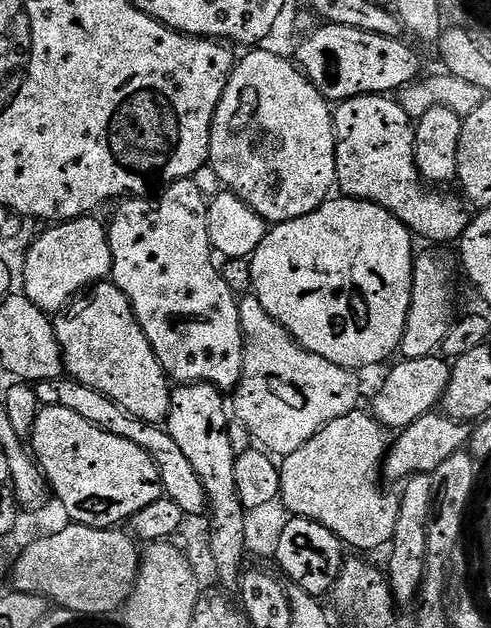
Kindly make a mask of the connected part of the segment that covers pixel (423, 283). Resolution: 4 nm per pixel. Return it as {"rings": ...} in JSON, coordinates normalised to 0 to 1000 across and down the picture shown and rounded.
{"rings":[[[886,390],[843,411],[837,489],[813,557],[823,573],[866,570],[892,561],[927,514],[927,438],[935,435],[935,416],[929,404],[910,396],[916,395]]]}

